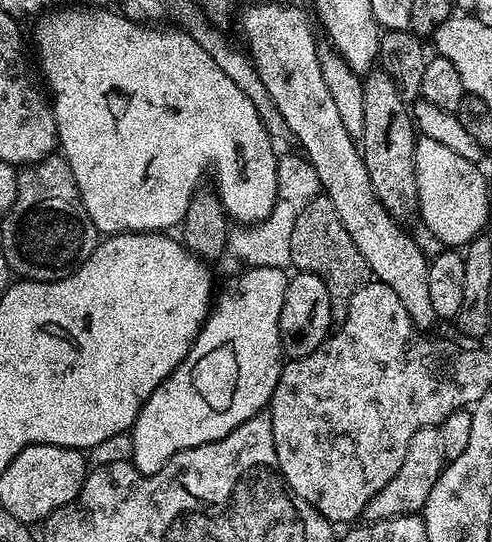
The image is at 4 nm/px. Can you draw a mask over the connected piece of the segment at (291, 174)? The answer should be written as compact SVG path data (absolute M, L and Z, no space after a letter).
M301 154L285 155L278 160L278 200L272 213L264 221L253 225L242 225L229 232L226 249L229 258L239 259L246 267L280 267L291 266L290 242L292 241L292 225L296 225L296 217L320 194L316 169Z

